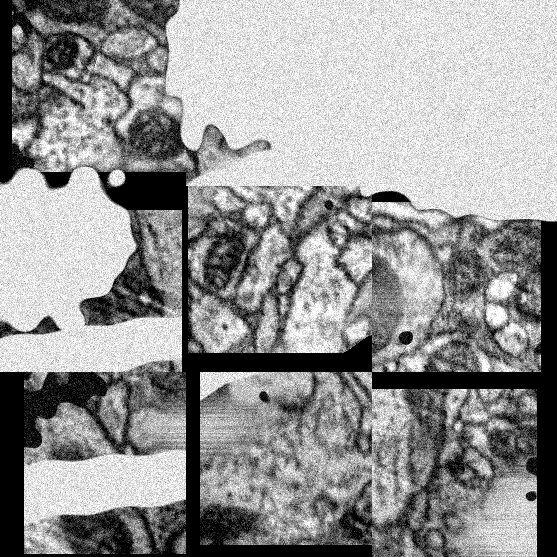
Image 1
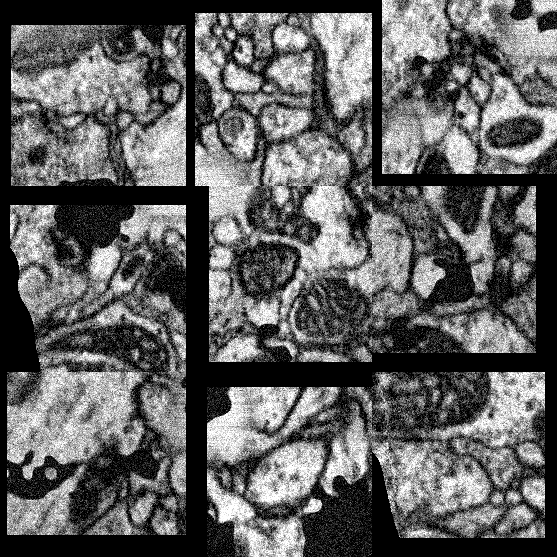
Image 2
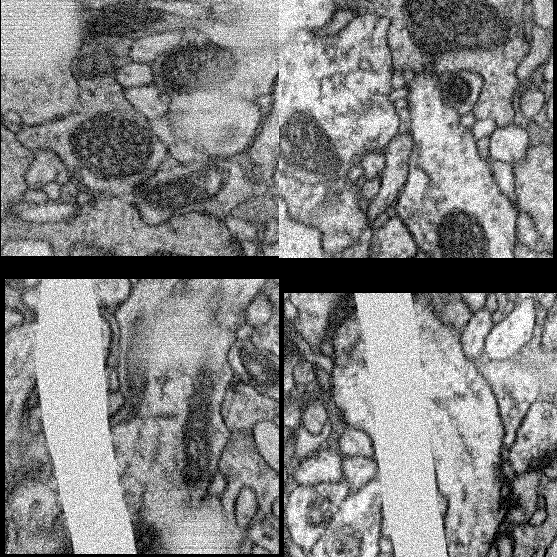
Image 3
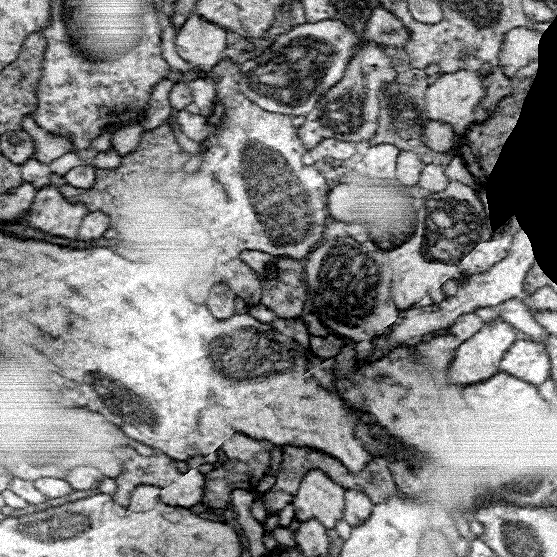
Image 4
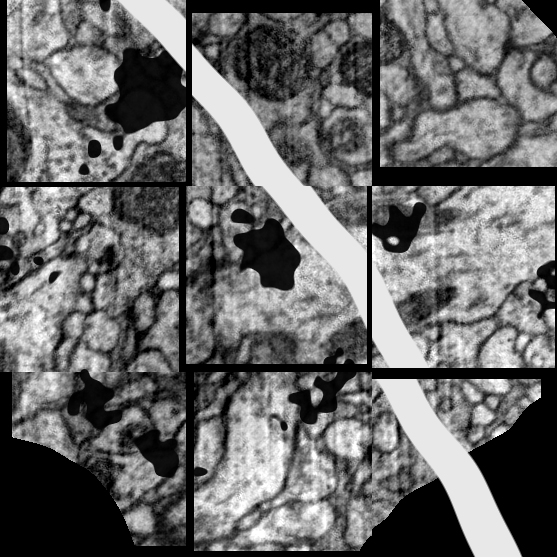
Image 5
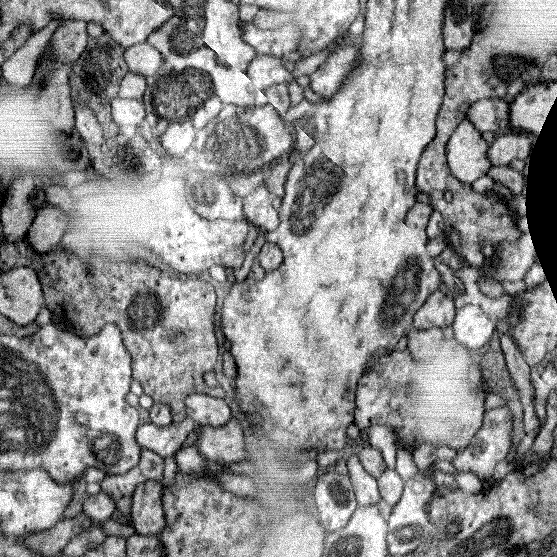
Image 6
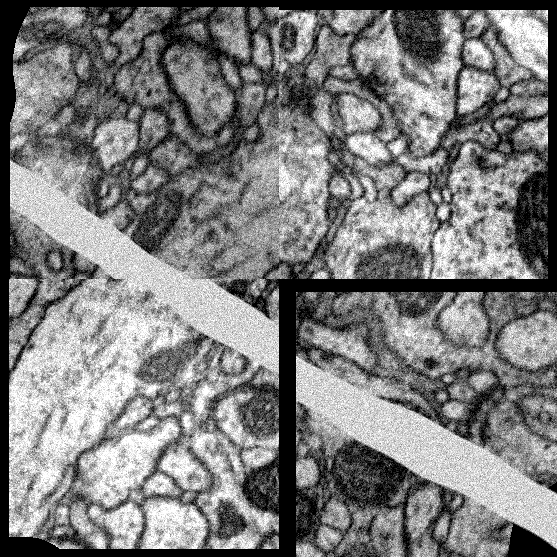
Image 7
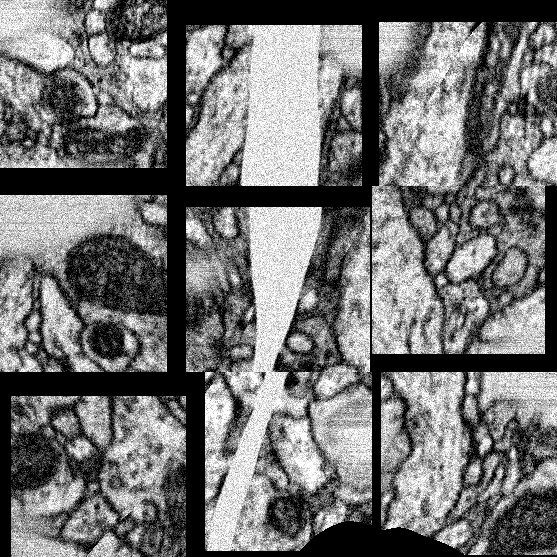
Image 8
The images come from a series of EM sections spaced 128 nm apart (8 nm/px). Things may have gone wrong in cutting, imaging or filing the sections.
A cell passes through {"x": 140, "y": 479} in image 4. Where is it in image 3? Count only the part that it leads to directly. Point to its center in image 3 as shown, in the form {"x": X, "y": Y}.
{"x": 475, "y": 299}

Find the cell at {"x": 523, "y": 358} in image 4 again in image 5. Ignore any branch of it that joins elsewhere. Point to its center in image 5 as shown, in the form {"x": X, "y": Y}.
{"x": 515, "y": 71}

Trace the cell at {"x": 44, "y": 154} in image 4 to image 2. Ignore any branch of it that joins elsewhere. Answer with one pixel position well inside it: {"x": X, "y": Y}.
{"x": 530, "y": 454}

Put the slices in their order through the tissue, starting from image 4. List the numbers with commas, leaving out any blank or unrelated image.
4, 2, 6, 7, 5, 3, 8, 1

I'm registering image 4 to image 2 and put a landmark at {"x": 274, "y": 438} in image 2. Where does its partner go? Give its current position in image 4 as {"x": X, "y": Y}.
{"x": 446, "y": 394}

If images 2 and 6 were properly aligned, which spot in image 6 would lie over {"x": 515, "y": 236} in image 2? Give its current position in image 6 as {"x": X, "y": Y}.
{"x": 89, "y": 257}

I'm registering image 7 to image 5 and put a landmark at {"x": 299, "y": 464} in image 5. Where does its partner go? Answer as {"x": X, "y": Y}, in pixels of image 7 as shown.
{"x": 148, "y": 88}

